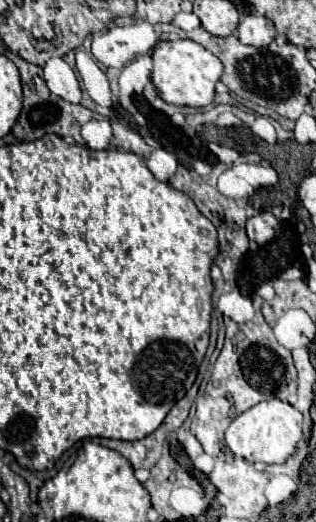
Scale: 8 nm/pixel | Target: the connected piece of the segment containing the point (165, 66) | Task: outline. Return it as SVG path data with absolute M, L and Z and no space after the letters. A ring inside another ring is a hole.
M190 39L160 41L152 51L152 61L152 83L162 101L188 107L206 107L212 103L214 87L222 75L222 63L208 49Z

